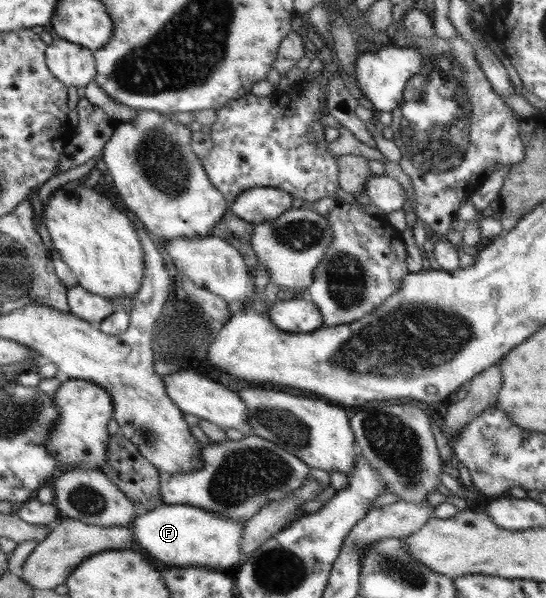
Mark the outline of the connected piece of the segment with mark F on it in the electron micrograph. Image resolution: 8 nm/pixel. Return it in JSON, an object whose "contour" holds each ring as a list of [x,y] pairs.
{"contour":[[[164,504],[136,517],[131,525],[133,540],[161,565],[211,566],[226,571],[238,566],[240,540],[245,529],[245,522],[241,520],[232,520],[189,504]]]}

